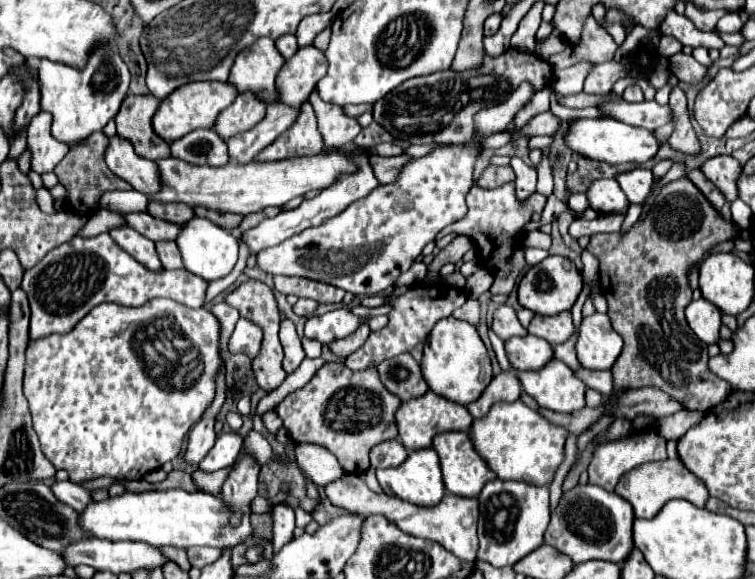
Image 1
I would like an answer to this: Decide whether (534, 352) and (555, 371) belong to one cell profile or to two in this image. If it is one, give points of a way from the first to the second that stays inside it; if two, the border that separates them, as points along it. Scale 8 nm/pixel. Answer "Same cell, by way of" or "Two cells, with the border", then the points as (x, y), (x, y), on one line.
Two cells, with the border (517, 373), (520, 373), (521, 371), (542, 370), (544, 366), (547, 366), (553, 359), (555, 359)

